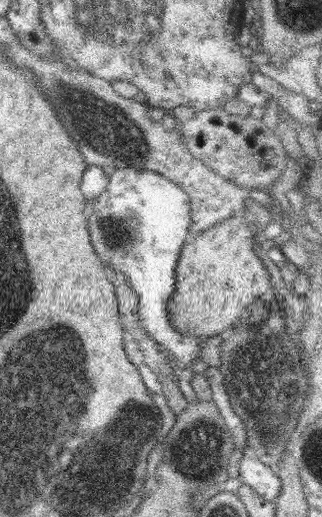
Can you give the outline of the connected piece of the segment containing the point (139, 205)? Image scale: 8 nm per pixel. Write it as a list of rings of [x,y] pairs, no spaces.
[[[125,167],[109,175],[107,187],[97,196],[93,207],[87,224],[92,247],[103,261],[123,273],[129,289],[137,293],[139,308],[136,314],[141,319],[141,329],[157,343],[157,347],[161,347],[161,351],[165,351],[184,398],[191,405],[197,403],[198,397],[191,386],[191,377],[196,373],[189,367],[201,353],[201,340],[206,339],[180,335],[169,320],[169,301],[177,283],[175,267],[181,248],[187,243],[185,237],[189,235],[192,221],[189,195],[171,178],[147,169]]]

